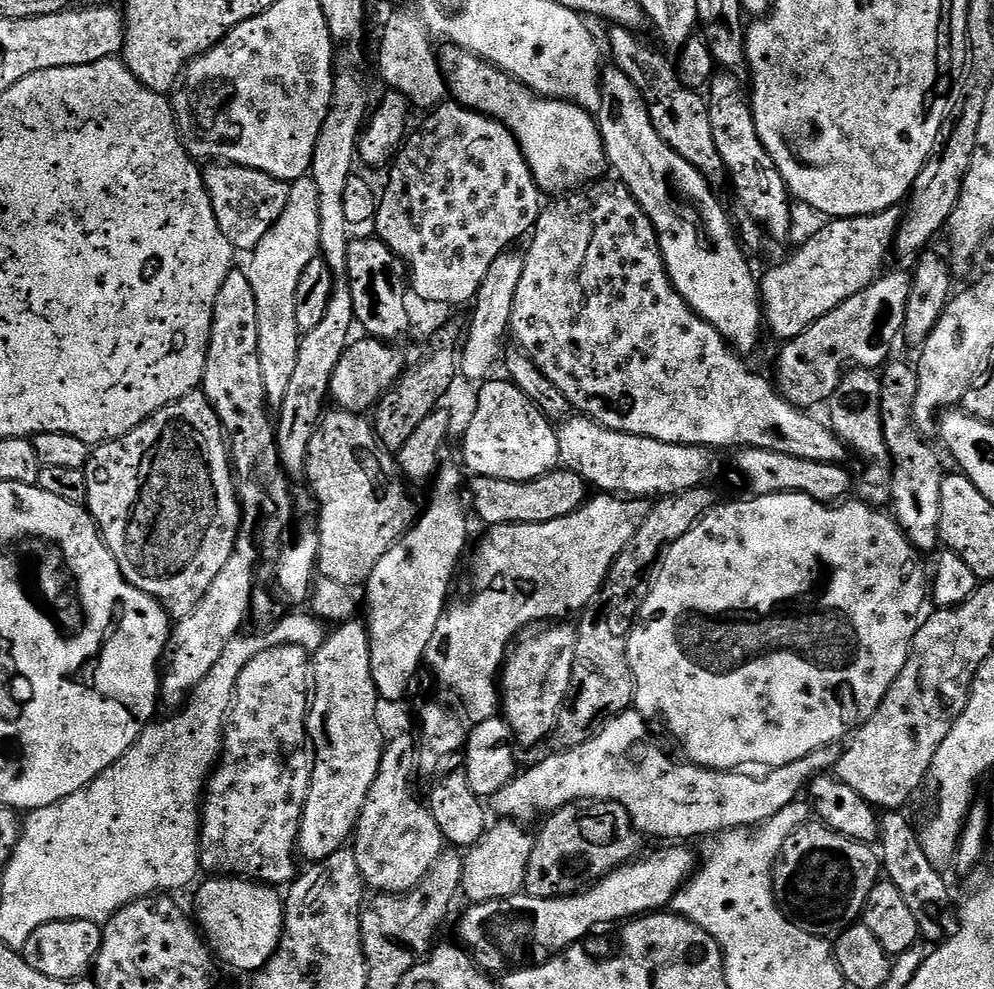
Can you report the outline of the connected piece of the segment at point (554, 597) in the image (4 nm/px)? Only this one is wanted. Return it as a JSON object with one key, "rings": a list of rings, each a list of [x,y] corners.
{"rings":[[[596,494],[593,500],[591,497],[581,508],[574,510],[574,514],[554,518],[554,522],[494,524],[485,531],[488,533],[481,538],[476,557],[472,560],[472,584],[476,587],[476,593],[461,604],[452,602],[445,607],[423,658],[423,663],[427,667],[429,664],[433,674],[446,687],[452,688],[453,694],[460,699],[464,707],[463,715],[469,725],[497,719],[502,708],[499,679],[505,659],[514,641],[521,635],[519,632],[531,624],[563,621],[571,612],[583,613],[596,599],[613,562],[618,554],[622,554],[622,550],[626,550],[626,542],[634,538],[638,526],[642,526],[651,509],[652,504],[644,498]]]}

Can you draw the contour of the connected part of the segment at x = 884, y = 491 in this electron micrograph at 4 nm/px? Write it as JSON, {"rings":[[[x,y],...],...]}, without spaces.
{"rings":[[[848,370],[845,371],[843,378],[838,382],[834,394],[829,398],[826,411],[827,423],[830,425],[833,434],[841,440],[845,449],[852,452],[865,464],[865,468],[858,476],[858,496],[865,504],[872,508],[881,510],[887,509],[892,502],[892,459],[888,453],[888,447],[882,434],[882,418],[880,417],[880,376],[872,370]]]}

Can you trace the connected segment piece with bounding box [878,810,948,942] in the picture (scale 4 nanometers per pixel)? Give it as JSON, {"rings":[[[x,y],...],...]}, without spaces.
{"rings":[[[888,810],[880,816],[880,834],[878,837],[878,855],[882,865],[883,875],[886,877],[887,883],[898,886],[898,894],[902,894],[902,898],[906,902],[906,906],[910,906],[910,911],[914,913],[914,918],[920,927],[921,937],[926,941],[940,942],[945,939],[944,924],[940,919],[944,916],[944,911],[948,908],[948,884],[944,881],[945,873],[939,868],[930,866],[930,860],[926,858],[926,854],[922,851],[922,842],[920,841],[920,833],[917,825],[911,824],[904,817],[905,813],[900,810]]]}

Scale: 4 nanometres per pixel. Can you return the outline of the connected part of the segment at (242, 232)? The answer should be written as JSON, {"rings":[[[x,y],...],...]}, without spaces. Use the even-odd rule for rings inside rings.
{"rings":[[[212,162],[203,169],[204,185],[212,199],[214,206],[214,218],[218,218],[218,226],[226,238],[230,238],[233,249],[244,251],[244,254],[251,253],[252,249],[266,238],[266,234],[278,222],[282,210],[286,210],[286,198],[288,197],[288,184],[283,180],[274,178],[265,172],[259,172],[253,168],[243,168],[237,164],[221,164]]]}

